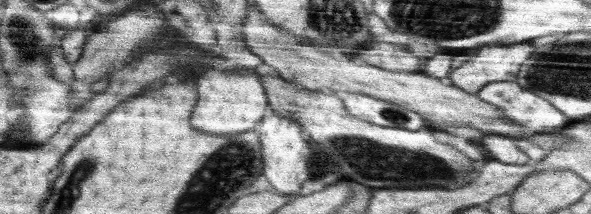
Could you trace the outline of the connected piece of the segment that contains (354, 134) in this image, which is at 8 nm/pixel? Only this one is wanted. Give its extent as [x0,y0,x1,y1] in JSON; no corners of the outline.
[258,75,476,189]

